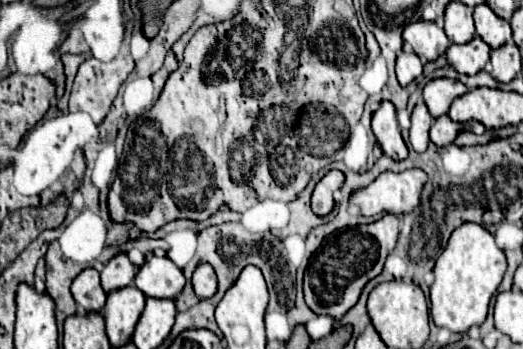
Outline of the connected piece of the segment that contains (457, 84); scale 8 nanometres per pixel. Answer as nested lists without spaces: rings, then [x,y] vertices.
[[[434,78],[424,86],[424,102],[426,102],[430,114],[436,118],[436,116],[446,114],[452,100],[462,96],[464,92],[468,92],[468,88],[460,80]]]

